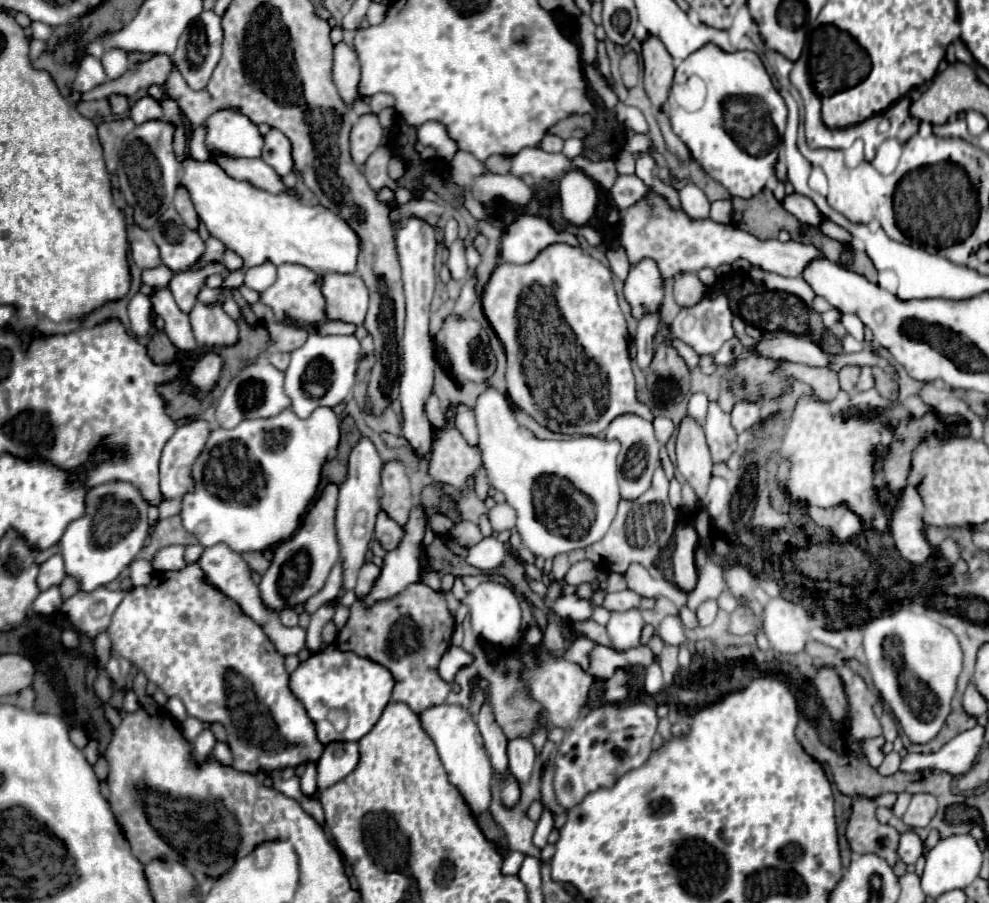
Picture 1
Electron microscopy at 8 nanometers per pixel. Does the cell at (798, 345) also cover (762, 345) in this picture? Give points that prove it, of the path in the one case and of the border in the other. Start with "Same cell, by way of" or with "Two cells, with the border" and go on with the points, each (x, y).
Same cell, by way of (780, 349)

